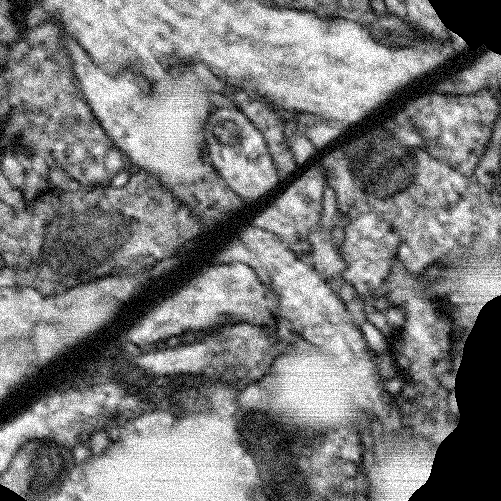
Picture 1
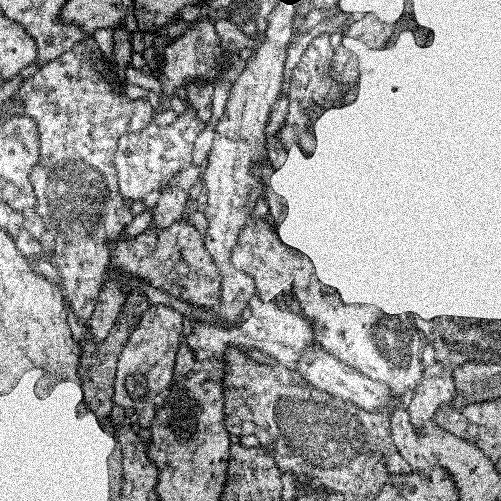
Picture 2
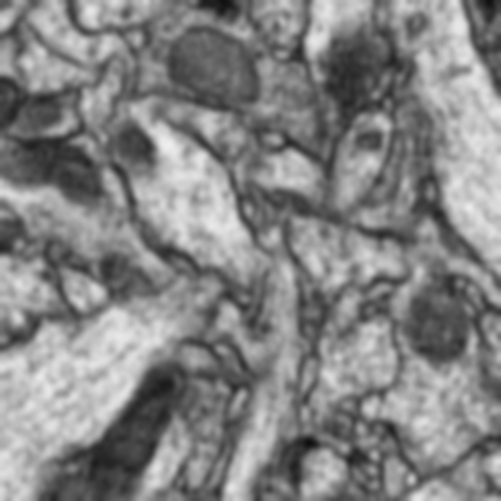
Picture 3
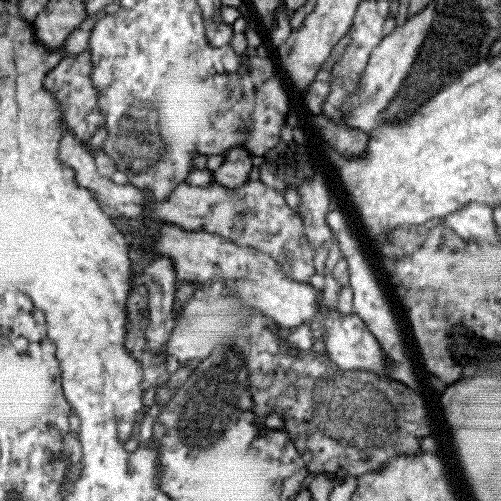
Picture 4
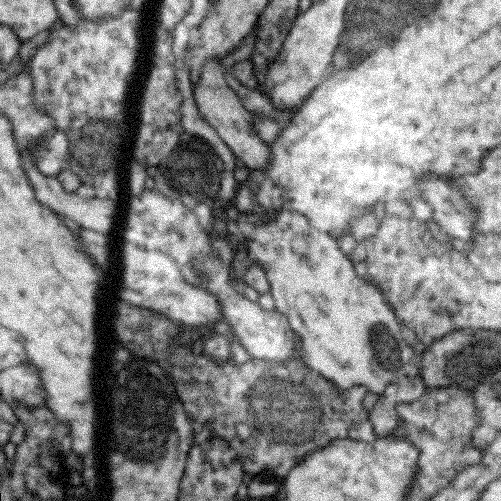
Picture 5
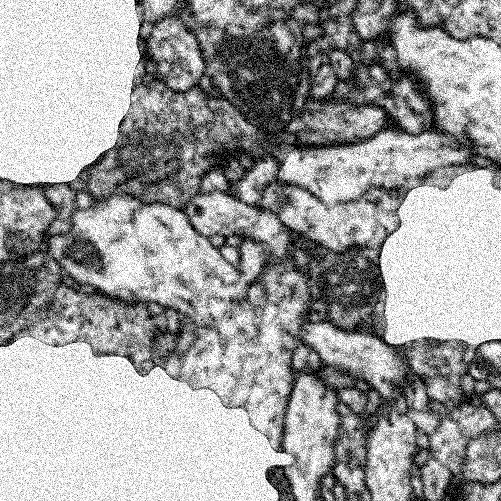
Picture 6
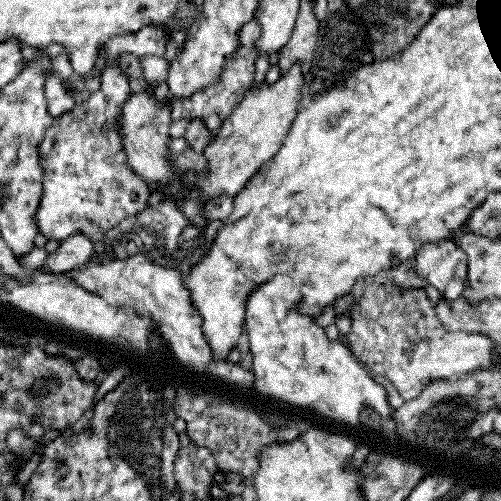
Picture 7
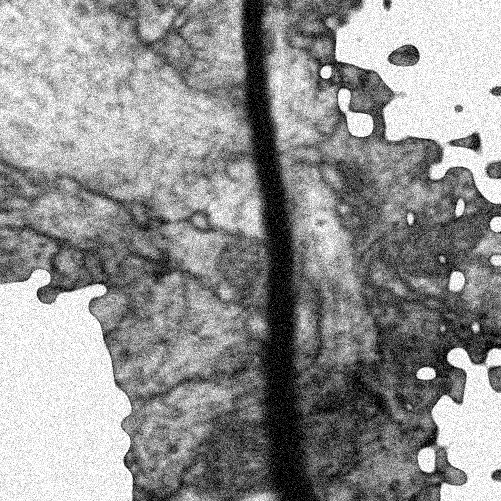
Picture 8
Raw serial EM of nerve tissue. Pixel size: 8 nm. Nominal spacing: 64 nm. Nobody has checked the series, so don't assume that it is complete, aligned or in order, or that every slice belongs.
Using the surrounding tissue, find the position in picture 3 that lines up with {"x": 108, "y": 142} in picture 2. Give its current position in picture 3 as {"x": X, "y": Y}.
{"x": 402, "y": 377}

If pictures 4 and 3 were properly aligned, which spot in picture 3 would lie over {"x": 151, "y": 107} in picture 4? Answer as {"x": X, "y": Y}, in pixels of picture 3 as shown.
{"x": 440, "y": 355}

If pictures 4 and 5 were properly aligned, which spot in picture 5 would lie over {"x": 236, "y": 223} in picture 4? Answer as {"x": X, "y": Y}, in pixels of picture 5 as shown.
{"x": 140, "y": 229}

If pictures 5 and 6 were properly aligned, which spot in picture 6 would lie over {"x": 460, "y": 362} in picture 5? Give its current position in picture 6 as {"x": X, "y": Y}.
{"x": 24, "y": 285}

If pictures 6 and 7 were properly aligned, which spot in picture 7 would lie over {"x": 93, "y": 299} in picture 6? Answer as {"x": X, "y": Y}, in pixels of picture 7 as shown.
{"x": 383, "y": 368}

